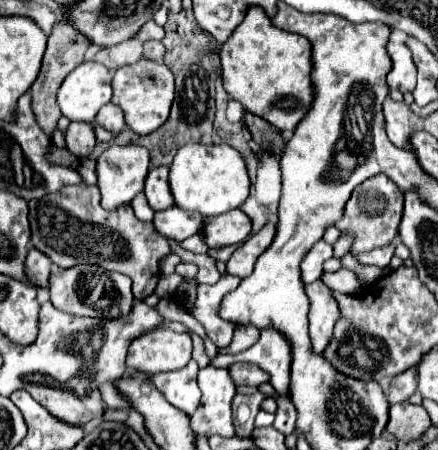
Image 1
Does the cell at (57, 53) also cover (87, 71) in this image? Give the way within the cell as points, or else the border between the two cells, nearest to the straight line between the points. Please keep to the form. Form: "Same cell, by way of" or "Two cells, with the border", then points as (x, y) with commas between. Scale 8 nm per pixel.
Two cells, with the border (63, 115), (57, 103), (58, 90), (66, 76), (76, 66), (84, 62)

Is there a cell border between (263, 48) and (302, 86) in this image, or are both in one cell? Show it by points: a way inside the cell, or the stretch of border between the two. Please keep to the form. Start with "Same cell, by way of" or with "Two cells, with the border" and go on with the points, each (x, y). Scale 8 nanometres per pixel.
Same cell, by way of (276, 46), (288, 55)

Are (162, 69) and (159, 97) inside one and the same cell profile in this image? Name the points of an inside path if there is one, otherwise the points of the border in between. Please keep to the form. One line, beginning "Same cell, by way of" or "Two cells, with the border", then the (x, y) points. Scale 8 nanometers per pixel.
Same cell, by way of (159, 83)

